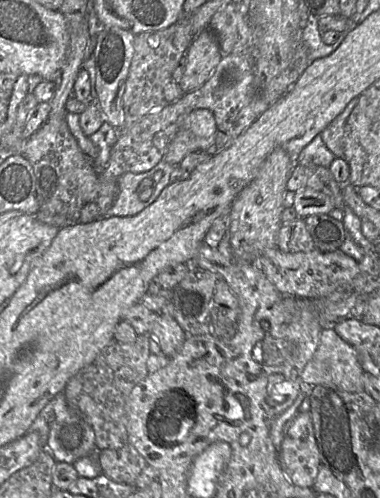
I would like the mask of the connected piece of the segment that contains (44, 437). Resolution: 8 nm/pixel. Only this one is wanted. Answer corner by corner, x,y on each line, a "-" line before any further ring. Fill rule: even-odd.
63,392
58,393
44,406
28,432
39,434
43,450
50,452
56,462
73,465
76,460
82,457
95,456
97,453
93,428
77,412
69,408
-
52,413
55,413
56,418
48,425
48,419

